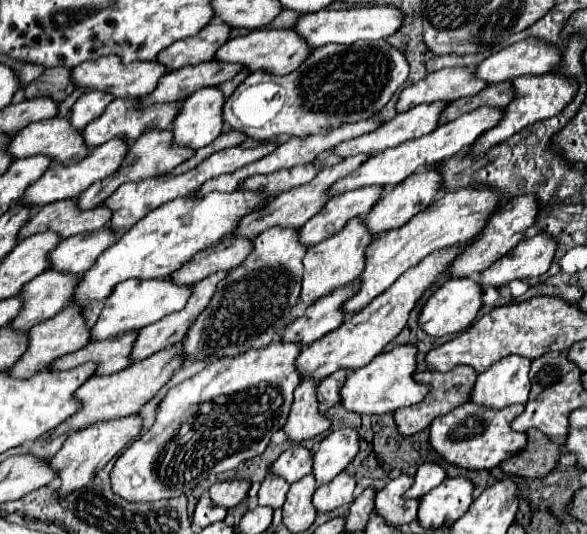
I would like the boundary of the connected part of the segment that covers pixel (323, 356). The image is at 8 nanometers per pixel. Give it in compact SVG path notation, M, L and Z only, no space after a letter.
M448 246L448 250L440 250L440 254L430 254L428 258L424 258L424 262L420 262L420 266L414 266L412 270L404 272L384 294L376 296L364 310L350 316L340 328L304 346L296 360L300 374L304 378L314 378L320 382L324 376L330 376L340 368L356 370L368 364L374 356L378 356L386 348L390 340L394 340L400 334L400 330L408 322L412 308L418 304L424 292L438 280L438 276L444 274L444 270L448 268L448 262L452 262L452 258L460 254L460 250L464 250L464 246Z

